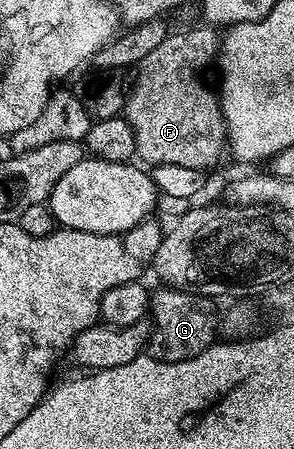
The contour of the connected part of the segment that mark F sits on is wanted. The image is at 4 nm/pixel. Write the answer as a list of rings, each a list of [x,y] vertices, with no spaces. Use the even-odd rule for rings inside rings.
[[[198,24],[192,30],[187,30],[184,34],[175,34],[175,32],[168,33],[165,40],[161,40],[161,44],[157,44],[157,48],[153,48],[153,52],[149,52],[149,56],[145,56],[145,60],[141,60],[138,64],[137,69],[134,71],[135,74],[135,87],[130,87],[129,93],[127,94],[127,104],[125,107],[125,117],[129,125],[133,128],[135,133],[135,152],[136,155],[145,161],[151,162],[152,167],[157,166],[180,166],[181,168],[193,168],[200,172],[206,172],[210,166],[215,166],[219,162],[219,157],[222,156],[223,150],[228,149],[229,143],[227,140],[227,127],[223,121],[223,109],[219,106],[219,96],[214,89],[211,90],[206,86],[205,83],[199,79],[199,74],[195,70],[203,70],[207,65],[216,61],[219,53],[219,43],[221,41],[221,34],[216,27],[210,24]]]

